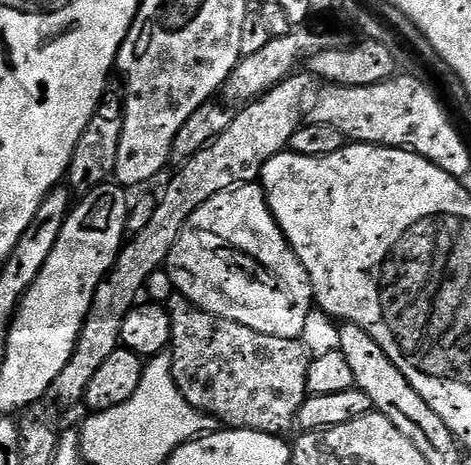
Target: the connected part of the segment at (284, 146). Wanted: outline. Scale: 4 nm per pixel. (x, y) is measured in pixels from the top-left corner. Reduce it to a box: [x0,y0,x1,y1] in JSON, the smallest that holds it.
[47,72,320,406]

